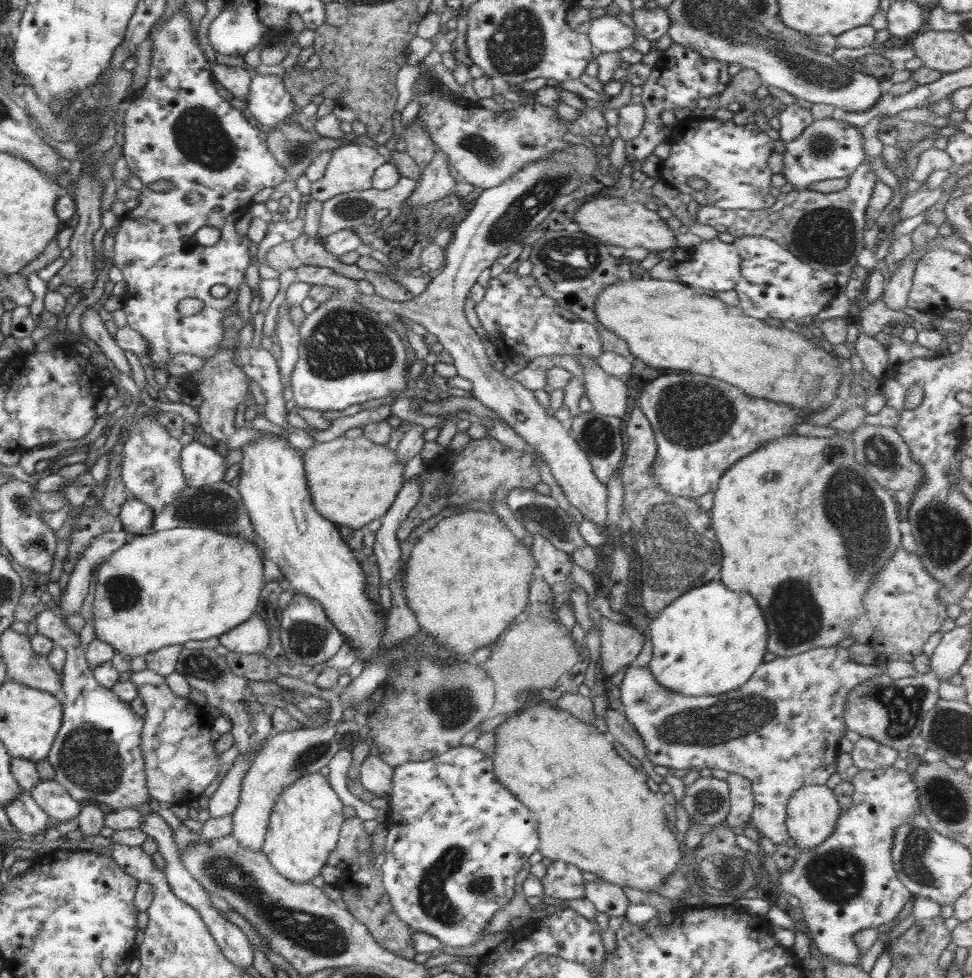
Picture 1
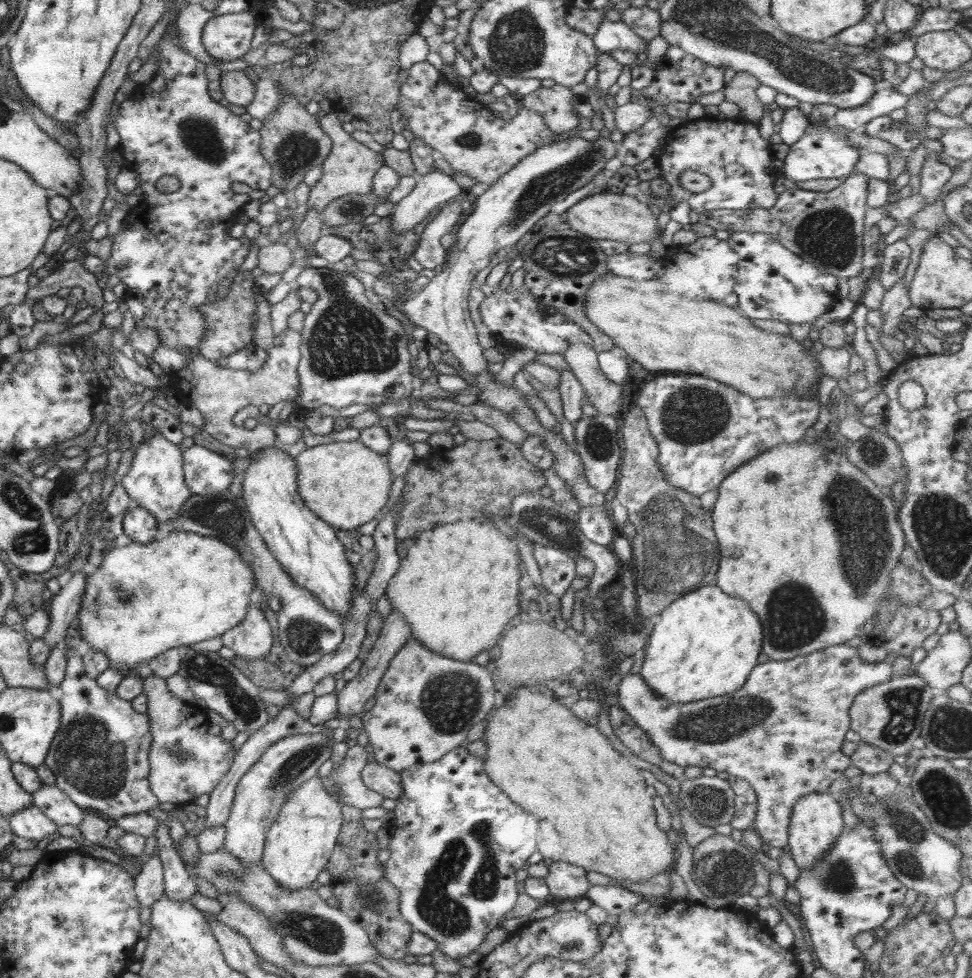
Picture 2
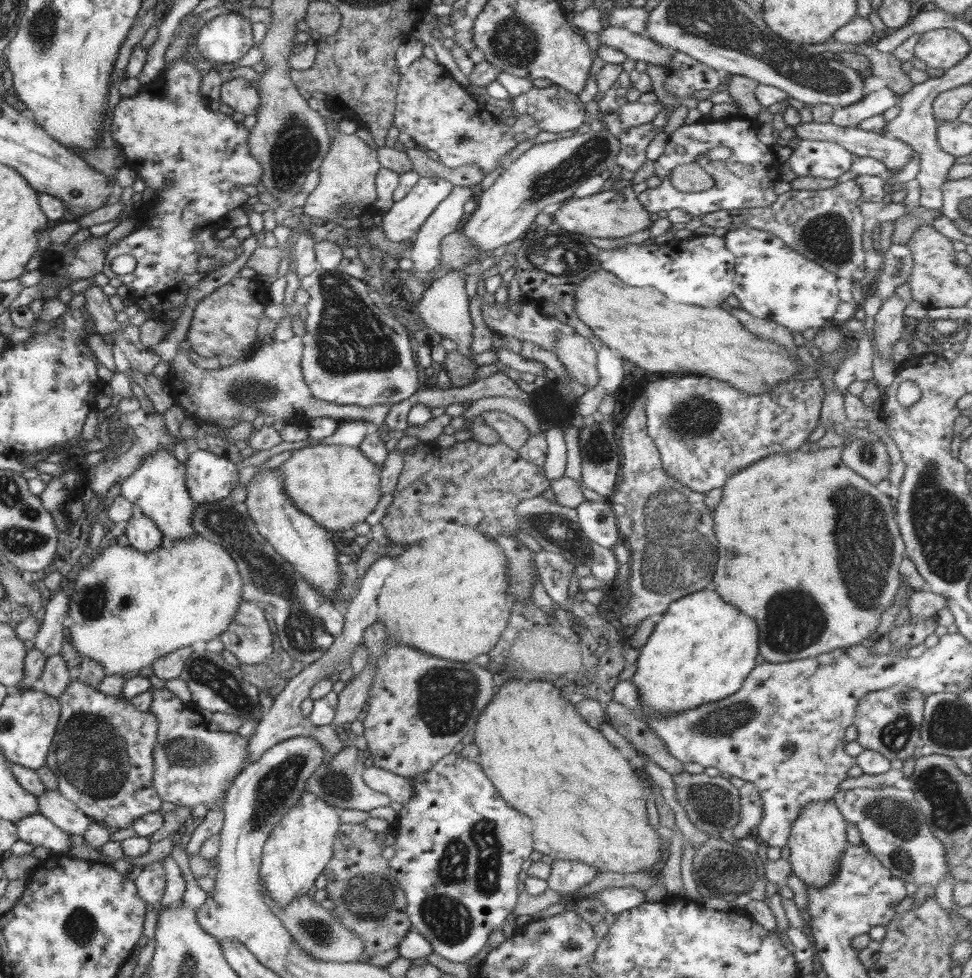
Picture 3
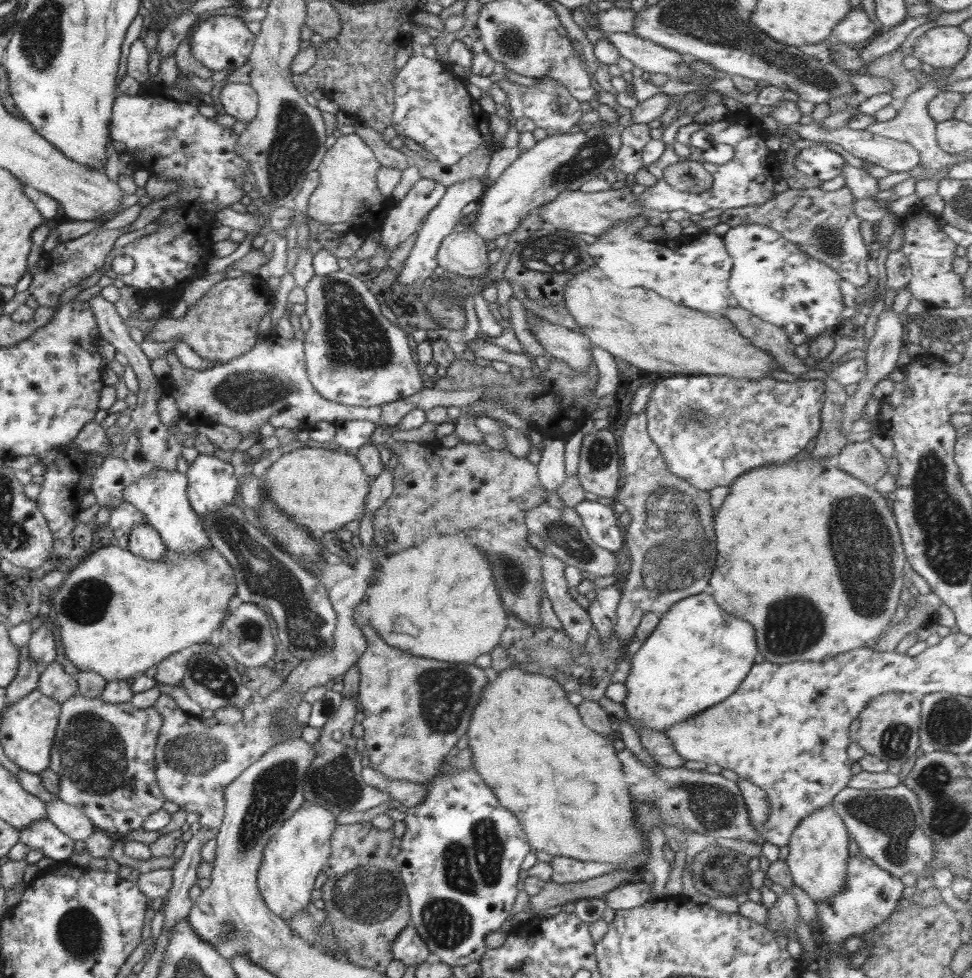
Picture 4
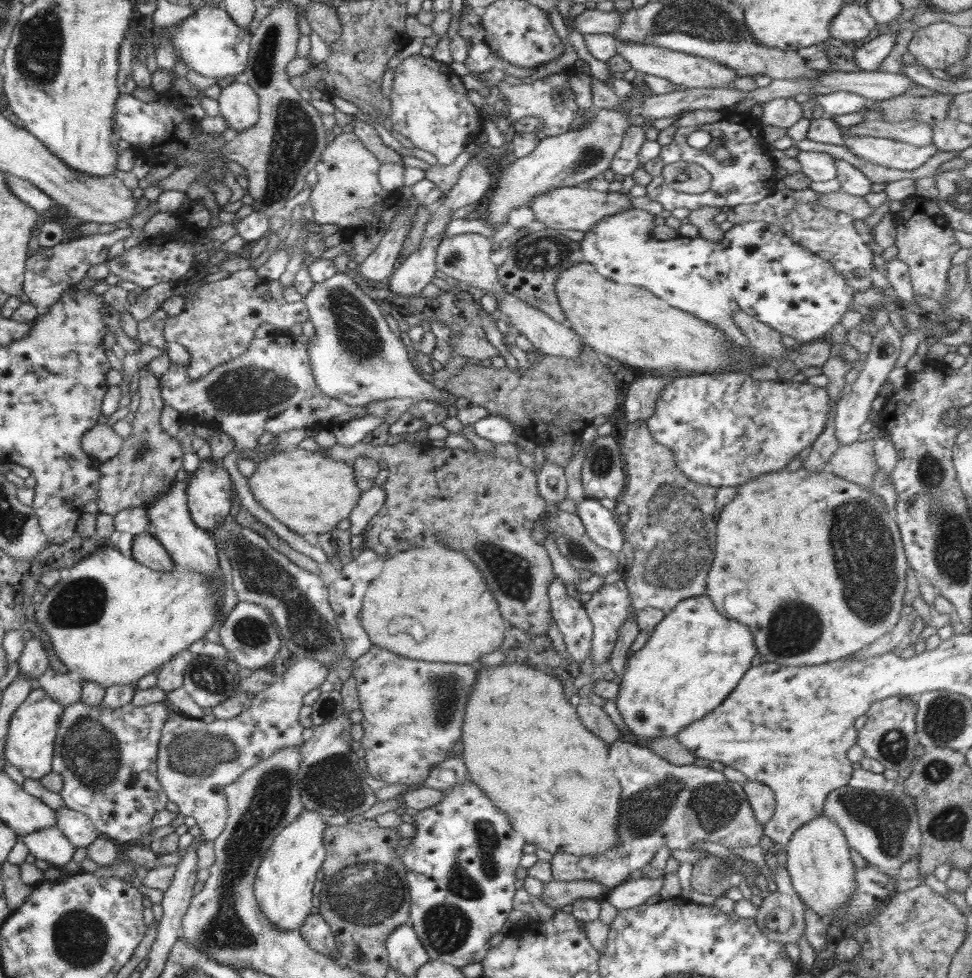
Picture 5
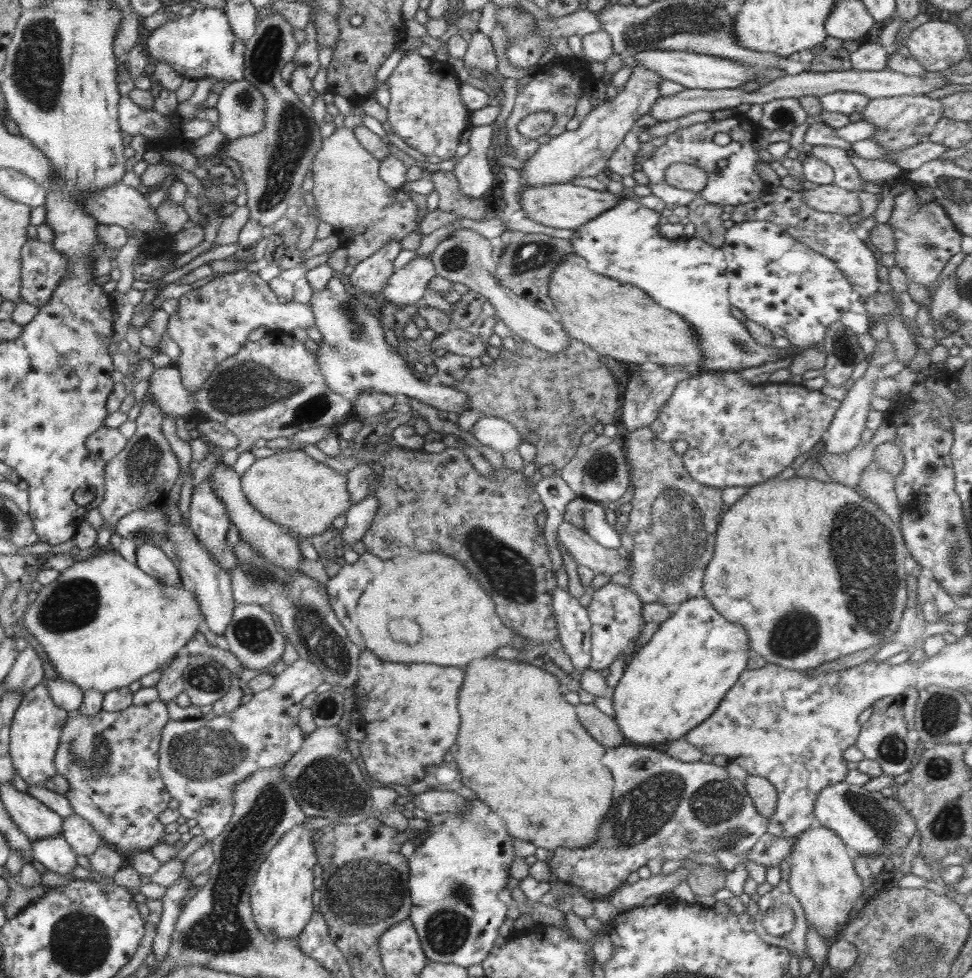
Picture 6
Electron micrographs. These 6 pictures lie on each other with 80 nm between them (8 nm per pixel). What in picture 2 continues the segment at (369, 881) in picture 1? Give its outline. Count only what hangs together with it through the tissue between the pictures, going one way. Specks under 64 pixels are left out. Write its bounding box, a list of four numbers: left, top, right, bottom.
[325,819,413,960]

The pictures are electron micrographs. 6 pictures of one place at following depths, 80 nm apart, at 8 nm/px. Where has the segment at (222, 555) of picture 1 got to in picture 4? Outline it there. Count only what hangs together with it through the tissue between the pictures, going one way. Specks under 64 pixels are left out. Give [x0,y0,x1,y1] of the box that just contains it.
[48,542,236,681]

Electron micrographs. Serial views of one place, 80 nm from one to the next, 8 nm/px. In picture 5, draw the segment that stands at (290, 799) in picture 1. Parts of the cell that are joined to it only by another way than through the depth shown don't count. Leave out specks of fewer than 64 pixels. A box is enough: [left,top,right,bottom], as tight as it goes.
[254,808,328,930]

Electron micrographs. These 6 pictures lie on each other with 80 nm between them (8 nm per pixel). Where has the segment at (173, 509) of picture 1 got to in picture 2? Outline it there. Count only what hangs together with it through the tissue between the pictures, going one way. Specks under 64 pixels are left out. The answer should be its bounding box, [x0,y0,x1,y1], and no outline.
[167,490,345,667]

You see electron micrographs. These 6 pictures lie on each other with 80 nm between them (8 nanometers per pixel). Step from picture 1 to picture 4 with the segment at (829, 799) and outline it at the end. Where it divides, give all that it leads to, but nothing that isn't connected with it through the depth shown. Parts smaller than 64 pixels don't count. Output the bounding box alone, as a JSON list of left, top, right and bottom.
[786,803,851,903]

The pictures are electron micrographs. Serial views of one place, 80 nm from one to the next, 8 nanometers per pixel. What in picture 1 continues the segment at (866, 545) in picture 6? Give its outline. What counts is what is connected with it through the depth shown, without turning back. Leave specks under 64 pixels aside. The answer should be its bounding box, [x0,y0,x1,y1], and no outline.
[709,433,904,657]

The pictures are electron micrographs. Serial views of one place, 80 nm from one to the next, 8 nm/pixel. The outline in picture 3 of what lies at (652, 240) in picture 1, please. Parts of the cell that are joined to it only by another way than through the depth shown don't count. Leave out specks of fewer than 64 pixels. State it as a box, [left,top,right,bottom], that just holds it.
[553,186,652,238]

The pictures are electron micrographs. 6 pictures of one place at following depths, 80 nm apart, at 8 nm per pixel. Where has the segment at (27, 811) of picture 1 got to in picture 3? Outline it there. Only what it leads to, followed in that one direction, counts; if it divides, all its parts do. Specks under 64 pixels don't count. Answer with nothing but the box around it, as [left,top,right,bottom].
[16,812,71,855]

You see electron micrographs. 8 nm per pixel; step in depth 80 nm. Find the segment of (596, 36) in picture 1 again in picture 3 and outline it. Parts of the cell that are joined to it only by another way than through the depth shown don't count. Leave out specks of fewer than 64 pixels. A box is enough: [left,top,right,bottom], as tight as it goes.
[600,25,672,68]

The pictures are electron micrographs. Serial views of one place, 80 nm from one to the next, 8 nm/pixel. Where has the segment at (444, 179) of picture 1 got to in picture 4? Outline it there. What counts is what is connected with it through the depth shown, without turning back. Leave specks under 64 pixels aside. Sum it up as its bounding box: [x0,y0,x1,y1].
[369,178,447,270]

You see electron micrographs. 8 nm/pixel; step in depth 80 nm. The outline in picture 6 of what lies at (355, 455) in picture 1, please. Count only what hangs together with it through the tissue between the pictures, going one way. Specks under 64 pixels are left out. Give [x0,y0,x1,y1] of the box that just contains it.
[241,449,352,537]

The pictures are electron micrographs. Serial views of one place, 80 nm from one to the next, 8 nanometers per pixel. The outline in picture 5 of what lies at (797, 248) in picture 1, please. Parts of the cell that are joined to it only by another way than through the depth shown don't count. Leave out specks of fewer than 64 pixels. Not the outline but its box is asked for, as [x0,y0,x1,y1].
[725,187,874,292]

